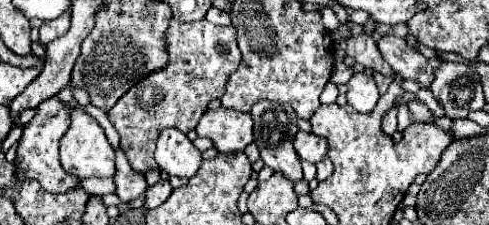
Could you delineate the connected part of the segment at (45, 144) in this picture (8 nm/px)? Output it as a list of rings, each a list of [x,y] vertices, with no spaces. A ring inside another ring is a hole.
[[[51,97],[51,99],[43,101],[37,109],[37,115],[23,129],[23,135],[19,141],[17,161],[21,165],[21,177],[37,179],[41,183],[41,187],[47,189],[49,193],[63,193],[65,189],[77,187],[77,181],[79,181],[77,177],[65,173],[59,163],[59,139],[69,129],[71,111],[73,111],[73,107],[59,101],[59,97]]]

